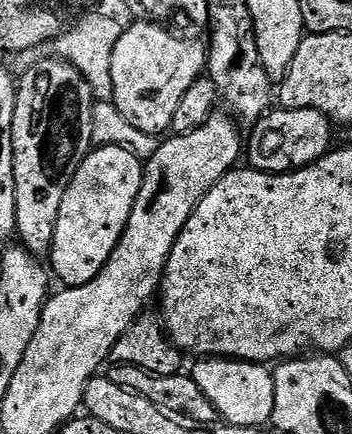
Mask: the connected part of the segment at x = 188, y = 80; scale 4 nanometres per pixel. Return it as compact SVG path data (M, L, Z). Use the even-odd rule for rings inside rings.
M132 22L125 27L114 48L112 78L114 94L112 103L137 130L146 134L159 137L160 132L168 132L174 122L174 114L178 105L182 103L182 94L190 90L190 86L201 76L205 75L208 66L208 49L196 40L179 40L172 32L167 32L167 27L156 22Z

